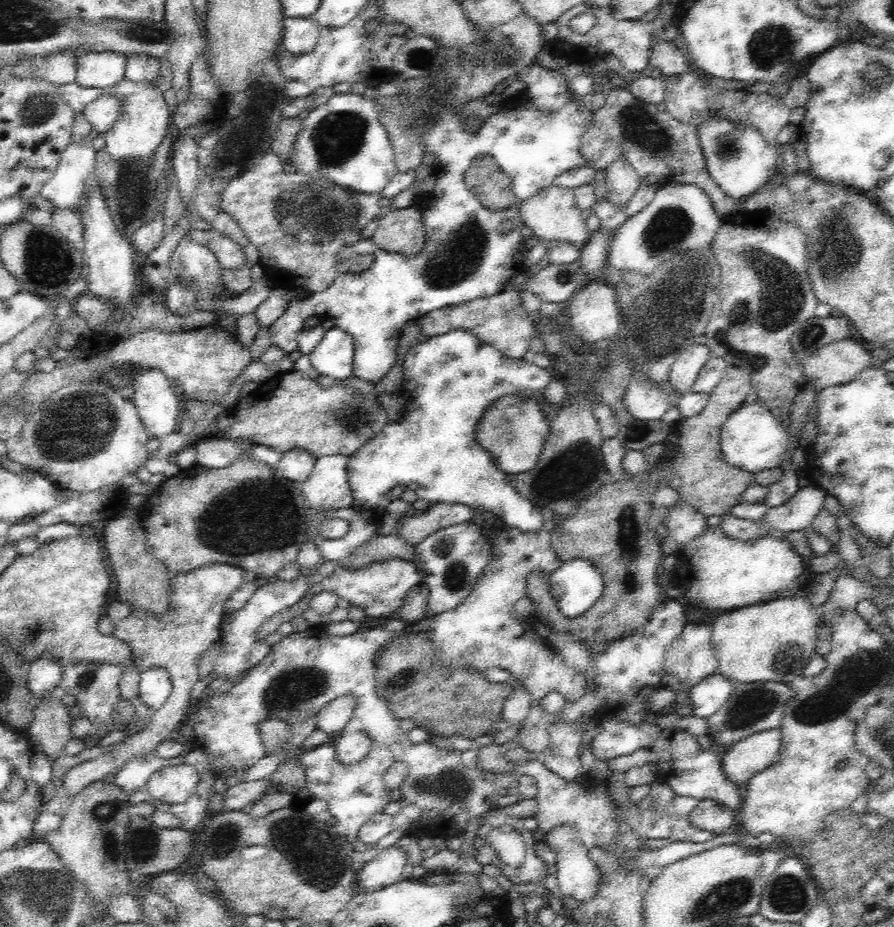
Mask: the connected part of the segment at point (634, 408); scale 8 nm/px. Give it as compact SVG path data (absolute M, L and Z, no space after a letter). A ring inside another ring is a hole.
M642 375L630 381L623 401L627 411L640 420L658 420L671 406L668 393Z

